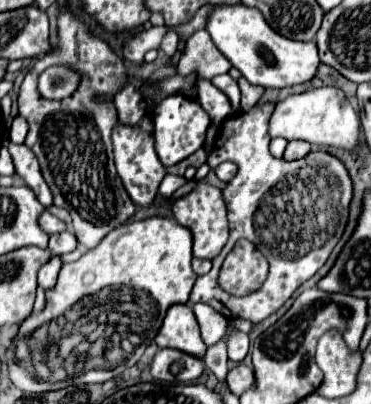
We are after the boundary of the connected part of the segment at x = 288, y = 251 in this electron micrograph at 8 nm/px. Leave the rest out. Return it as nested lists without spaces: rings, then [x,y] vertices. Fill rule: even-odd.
[[[275,102],[257,104],[247,112],[235,112],[221,124],[213,152],[206,162],[212,169],[224,161],[235,162],[239,166],[237,176],[223,190],[231,236],[225,250],[213,260],[211,272],[197,278],[187,302],[189,306],[203,302],[227,318],[249,318],[253,324],[279,310],[285,300],[325,264],[343,234],[353,192],[345,166],[327,152],[309,152],[307,158],[293,162],[271,156],[269,120],[273,108]],[[241,238],[253,242],[267,258],[269,276],[257,292],[245,296],[243,300],[235,300],[231,294],[223,294],[217,286],[217,274],[225,256]]]

